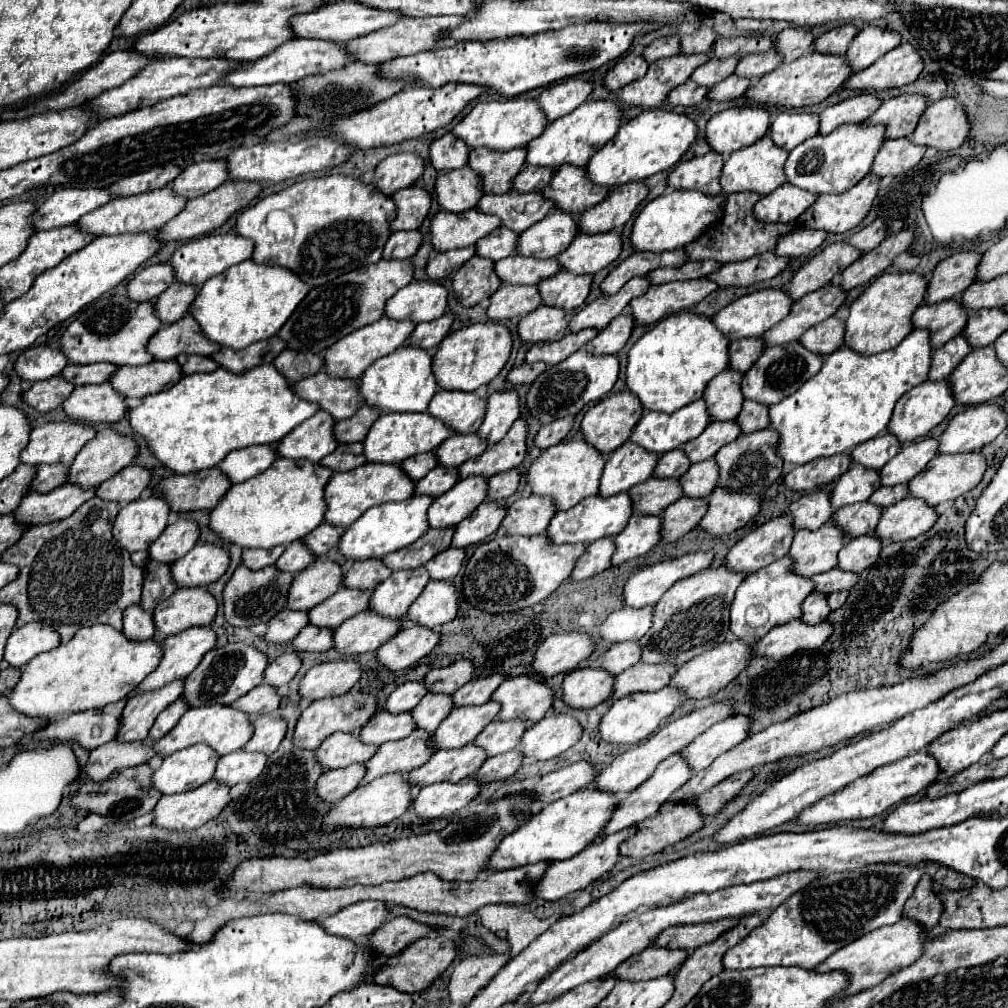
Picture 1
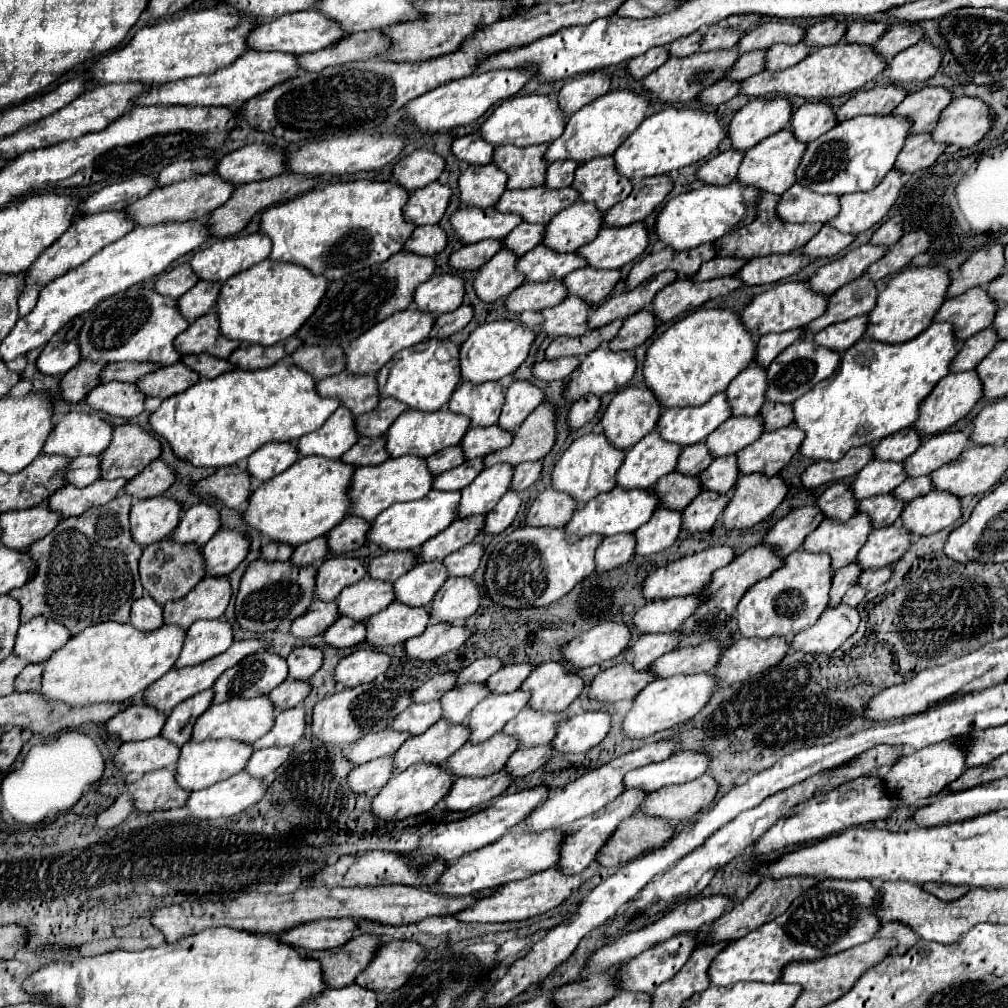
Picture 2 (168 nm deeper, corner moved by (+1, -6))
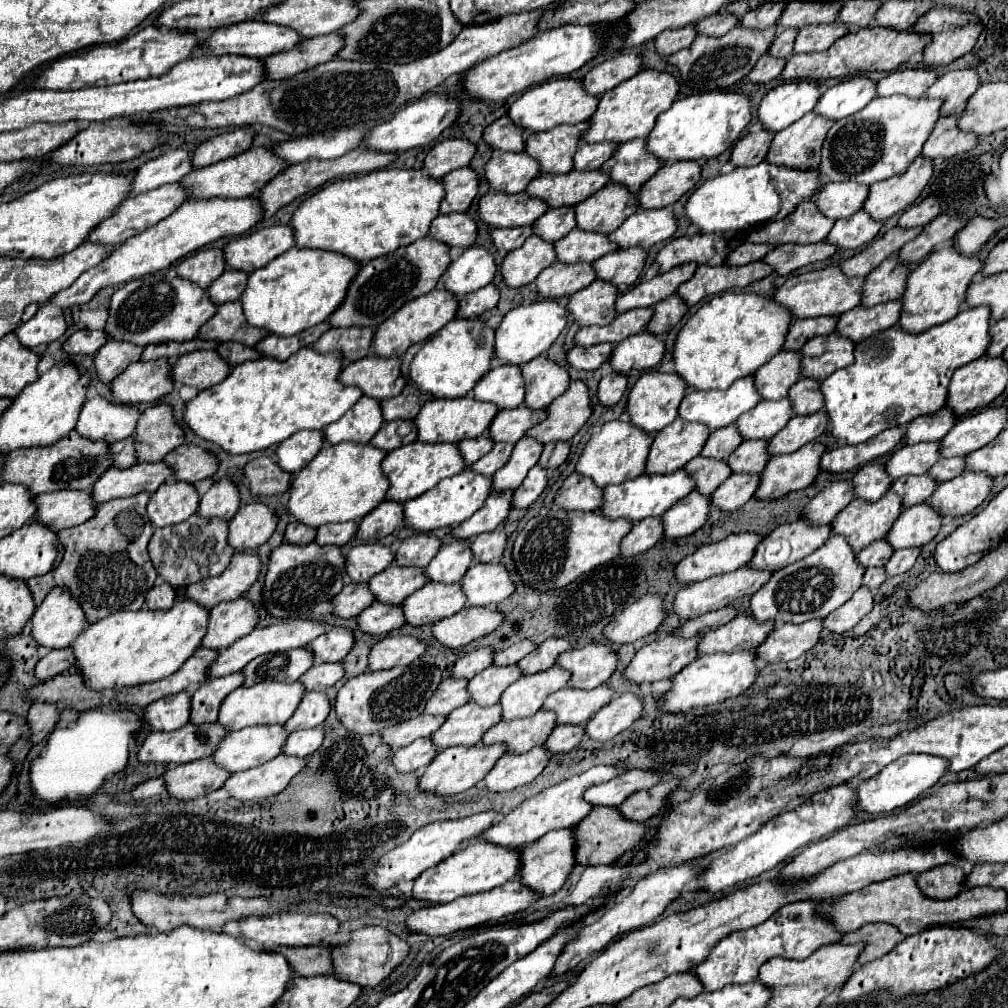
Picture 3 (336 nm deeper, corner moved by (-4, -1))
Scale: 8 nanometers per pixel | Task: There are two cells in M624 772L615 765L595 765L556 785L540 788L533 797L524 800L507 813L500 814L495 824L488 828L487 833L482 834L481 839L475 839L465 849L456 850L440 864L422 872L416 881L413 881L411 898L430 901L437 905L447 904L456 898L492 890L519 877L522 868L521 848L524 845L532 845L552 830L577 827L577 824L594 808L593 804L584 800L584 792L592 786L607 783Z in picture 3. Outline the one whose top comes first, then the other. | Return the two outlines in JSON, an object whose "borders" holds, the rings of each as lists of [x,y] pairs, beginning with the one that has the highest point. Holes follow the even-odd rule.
{"borders":[[[[595,765],[556,785],[540,788],[533,797],[524,800],[514,809],[508,810],[507,813],[500,814],[500,817],[495,820],[495,824],[488,828],[487,833],[482,834],[481,840],[507,849],[521,849],[524,845],[532,845],[552,830],[569,828],[569,826],[577,827],[577,824],[586,818],[594,808],[593,804],[584,800],[584,792],[592,786],[607,783],[624,772],[623,769],[616,768],[615,765]]],[[[475,839],[465,849],[456,850],[433,868],[428,868],[413,881],[411,898],[432,903],[447,904],[456,898],[470,896],[479,892],[502,886],[509,880],[520,876],[522,868],[521,849],[507,849],[481,839]]]]}

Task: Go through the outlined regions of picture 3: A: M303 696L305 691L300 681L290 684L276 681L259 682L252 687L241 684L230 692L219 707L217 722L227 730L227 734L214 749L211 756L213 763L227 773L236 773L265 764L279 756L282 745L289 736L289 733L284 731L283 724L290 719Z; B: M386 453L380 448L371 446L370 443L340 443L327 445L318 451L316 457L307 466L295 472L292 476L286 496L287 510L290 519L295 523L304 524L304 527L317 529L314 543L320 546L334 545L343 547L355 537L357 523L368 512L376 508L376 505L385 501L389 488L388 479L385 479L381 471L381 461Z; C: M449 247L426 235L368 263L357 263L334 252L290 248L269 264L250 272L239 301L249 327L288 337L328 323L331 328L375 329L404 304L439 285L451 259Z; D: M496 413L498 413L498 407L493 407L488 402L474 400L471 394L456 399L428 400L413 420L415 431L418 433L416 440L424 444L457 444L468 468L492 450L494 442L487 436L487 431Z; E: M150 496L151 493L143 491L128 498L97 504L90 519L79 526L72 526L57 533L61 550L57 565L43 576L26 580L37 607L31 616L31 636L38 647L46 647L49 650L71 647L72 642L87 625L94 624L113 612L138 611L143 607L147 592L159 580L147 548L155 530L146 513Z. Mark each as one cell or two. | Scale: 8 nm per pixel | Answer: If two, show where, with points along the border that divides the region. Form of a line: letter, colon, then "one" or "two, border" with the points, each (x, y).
A: two, border (282, 725), (279, 723), (251, 725), (227, 732)
B: two, border (357, 522), (354, 519), (349, 519), (341, 522), (324, 523), (316, 528)
C: two, border (359, 263), (356, 272), (348, 281), (343, 299), (330, 312), (324, 320), (325, 322)
D: two, border (486, 433), (467, 437), (456, 443)
E: two, border (37, 607), (54, 587), (61, 586), (79, 604), (87, 624)

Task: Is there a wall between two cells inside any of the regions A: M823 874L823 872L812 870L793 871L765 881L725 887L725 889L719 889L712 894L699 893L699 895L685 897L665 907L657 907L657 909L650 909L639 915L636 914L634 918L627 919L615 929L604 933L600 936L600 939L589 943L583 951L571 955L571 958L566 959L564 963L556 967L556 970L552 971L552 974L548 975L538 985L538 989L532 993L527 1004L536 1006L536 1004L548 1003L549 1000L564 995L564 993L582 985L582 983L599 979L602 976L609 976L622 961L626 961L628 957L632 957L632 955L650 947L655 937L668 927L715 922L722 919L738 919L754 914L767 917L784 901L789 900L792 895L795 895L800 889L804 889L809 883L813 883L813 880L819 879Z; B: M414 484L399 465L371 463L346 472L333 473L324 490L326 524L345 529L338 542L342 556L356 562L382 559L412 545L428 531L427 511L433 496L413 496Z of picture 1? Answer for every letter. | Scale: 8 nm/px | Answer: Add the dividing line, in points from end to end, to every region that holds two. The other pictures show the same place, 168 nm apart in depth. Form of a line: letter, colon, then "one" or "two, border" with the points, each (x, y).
A: one
B: two, border (412, 496), (404, 500), (375, 504), (366, 509), (345, 530)

